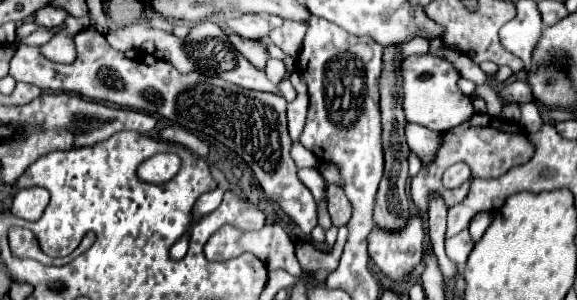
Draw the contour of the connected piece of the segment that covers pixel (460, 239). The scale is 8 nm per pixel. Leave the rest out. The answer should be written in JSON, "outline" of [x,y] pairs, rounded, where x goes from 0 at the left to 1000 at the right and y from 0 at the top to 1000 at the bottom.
{"outline":[[[802,767],[771,800],[771,840],[785,873],[806,873],[816,833],[820,833],[820,807],[813,787],[813,767]]]}

